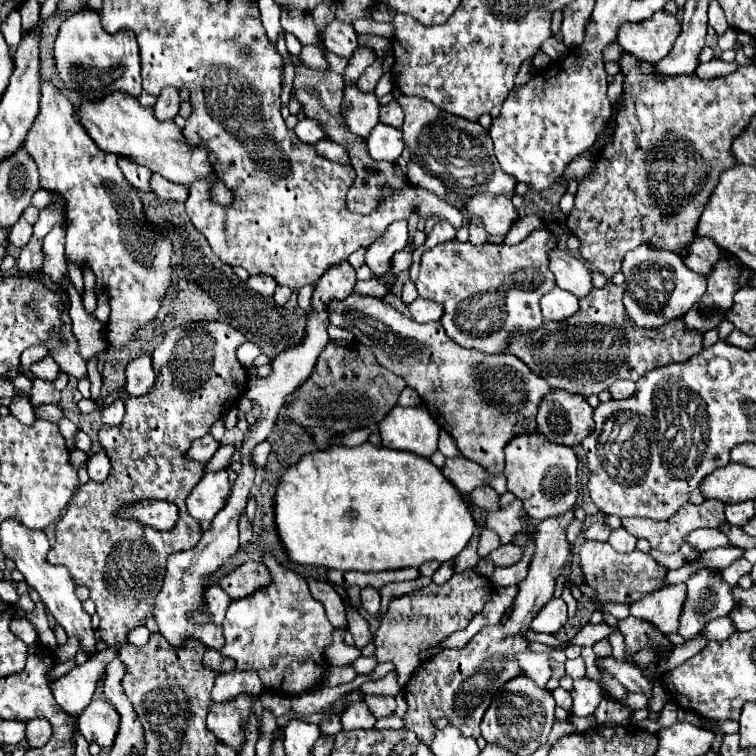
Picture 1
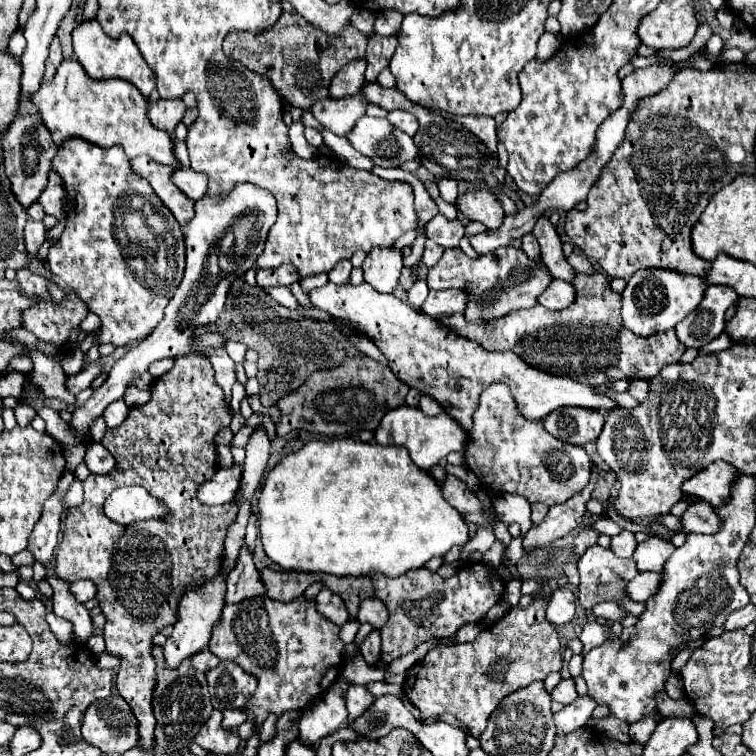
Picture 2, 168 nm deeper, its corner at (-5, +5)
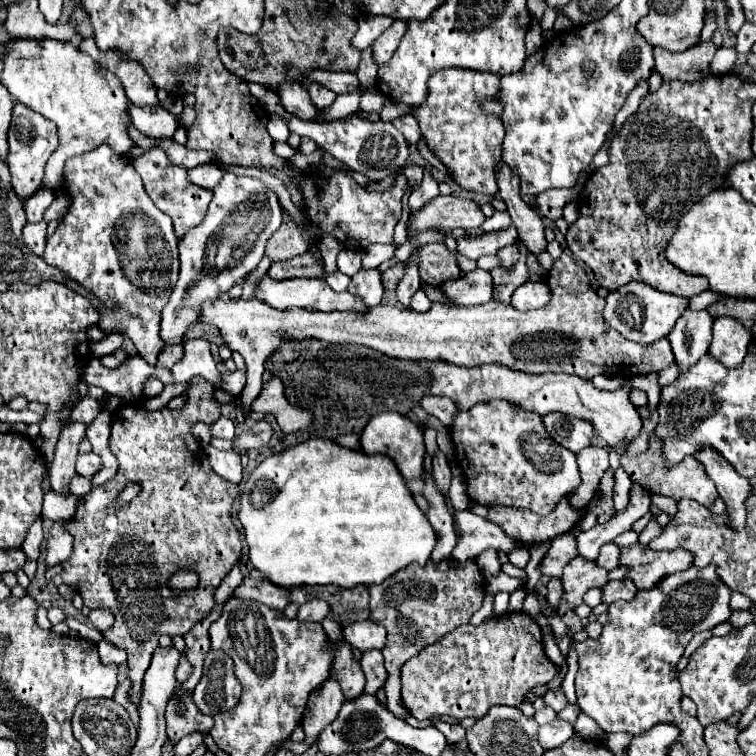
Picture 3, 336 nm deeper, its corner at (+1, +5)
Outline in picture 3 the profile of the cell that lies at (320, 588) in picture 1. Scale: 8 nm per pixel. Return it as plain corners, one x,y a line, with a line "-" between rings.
319,600
305,602
297,610
297,620
301,620
301,622
321,622
323,618
327,618
327,604
319,602

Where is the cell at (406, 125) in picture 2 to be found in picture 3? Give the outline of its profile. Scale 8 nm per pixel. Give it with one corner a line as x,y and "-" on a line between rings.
409,114
399,116
399,118
393,120
393,126
405,136
405,140
407,140
409,144
417,144
417,142
419,142
419,138
421,138
421,134
419,134
419,124
415,122
413,116
409,116

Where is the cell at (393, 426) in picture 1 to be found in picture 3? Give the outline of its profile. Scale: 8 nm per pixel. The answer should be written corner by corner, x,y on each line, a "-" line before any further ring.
381,412
381,414
375,414
367,422
367,426
363,428
359,444
361,444
361,450
365,454
383,454
383,456
389,456
395,462
399,474
403,474
405,480
419,478
423,474
423,454
425,454
423,428
417,422
401,416
399,412

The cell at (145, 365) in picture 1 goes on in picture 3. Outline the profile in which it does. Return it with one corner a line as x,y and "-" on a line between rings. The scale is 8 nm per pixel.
173,344
173,346
167,346
163,350
163,354
159,354
157,366
159,368
173,368
173,364
177,364
181,358
183,358
183,346
181,344

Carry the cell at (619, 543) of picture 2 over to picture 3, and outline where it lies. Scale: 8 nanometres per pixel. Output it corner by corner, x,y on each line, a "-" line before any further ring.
613,542
603,544
601,550
599,550
599,556
597,556
595,564
601,566
601,568
605,568
605,570
617,568
619,566
619,548

